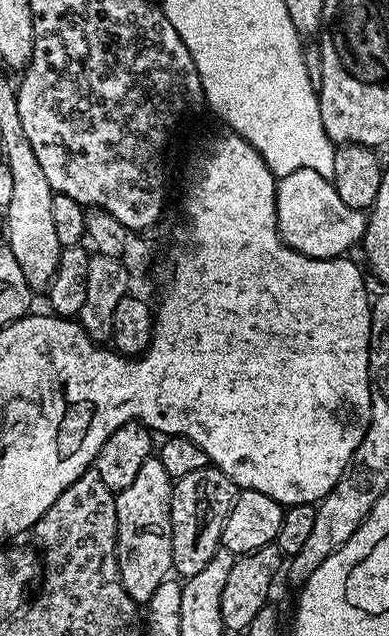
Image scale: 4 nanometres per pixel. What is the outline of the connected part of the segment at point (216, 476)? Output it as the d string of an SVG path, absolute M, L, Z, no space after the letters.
M213 466L192 470L192 474L184 474L184 478L174 481L170 525L173 571L179 572L177 573L179 577L189 578L200 574L200 570L204 570L204 566L212 562L222 542L224 522L239 491L238 485L228 478L228 474Z

